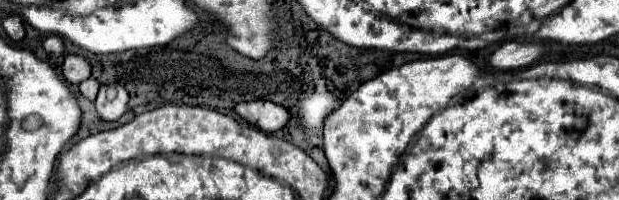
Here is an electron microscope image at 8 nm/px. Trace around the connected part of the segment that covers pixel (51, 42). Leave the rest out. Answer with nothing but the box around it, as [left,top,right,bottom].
[44,35,64,57]

